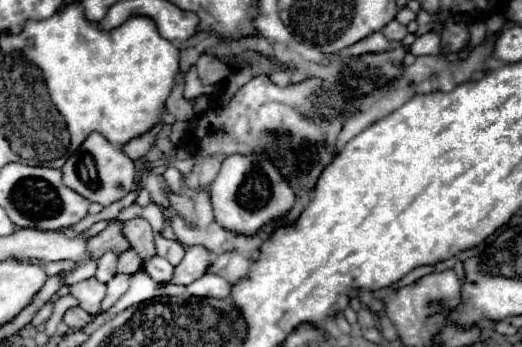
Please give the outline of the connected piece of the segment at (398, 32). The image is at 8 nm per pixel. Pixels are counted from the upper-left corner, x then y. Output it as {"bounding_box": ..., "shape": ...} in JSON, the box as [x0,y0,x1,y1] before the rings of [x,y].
{"bounding_box":[382,19,408,41],"shape":[[[394,19],[394,21],[390,21],[390,23],[382,29],[382,33],[384,33],[384,37],[386,37],[388,41],[402,41],[408,31],[406,31],[406,25],[400,25],[400,23]]]}

